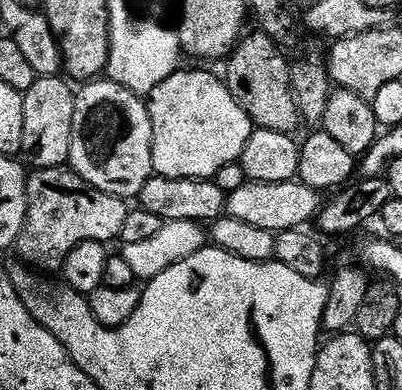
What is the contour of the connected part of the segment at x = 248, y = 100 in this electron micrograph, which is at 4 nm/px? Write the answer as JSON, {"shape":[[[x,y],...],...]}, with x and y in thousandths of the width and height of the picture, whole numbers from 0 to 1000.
{"shape":[[[644,77],[629,79],[629,92],[609,90],[597,110],[587,115],[575,144],[565,146],[567,195],[562,213],[572,241],[612,282],[612,292],[624,303],[637,328],[659,328],[662,333],[692,333],[694,338],[734,341],[736,326],[749,326],[746,285],[736,269],[736,244],[726,238],[726,177],[719,156],[706,156],[699,126],[687,110],[669,97],[657,82]]]}

